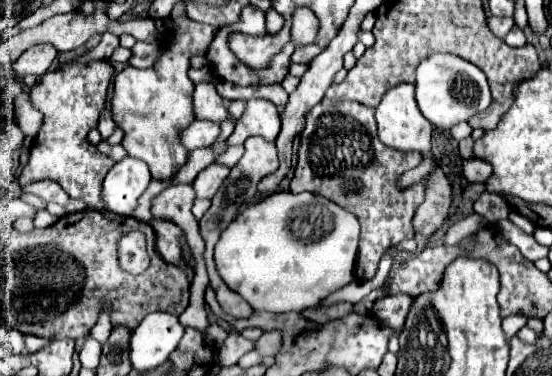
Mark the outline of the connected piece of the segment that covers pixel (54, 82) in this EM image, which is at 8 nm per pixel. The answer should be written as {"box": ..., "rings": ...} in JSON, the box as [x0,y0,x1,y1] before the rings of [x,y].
{"box":[18,60,116,210],"rings":[[[96,60],[88,66],[70,64],[60,72],[46,72],[40,82],[32,86],[32,104],[44,114],[44,120],[32,142],[30,160],[18,178],[20,186],[50,178],[64,186],[72,198],[82,198],[90,208],[102,210],[104,204],[100,200],[100,190],[108,170],[115,162],[100,154],[98,148],[88,142],[88,132],[98,126],[114,74],[116,70],[108,60]]]}

